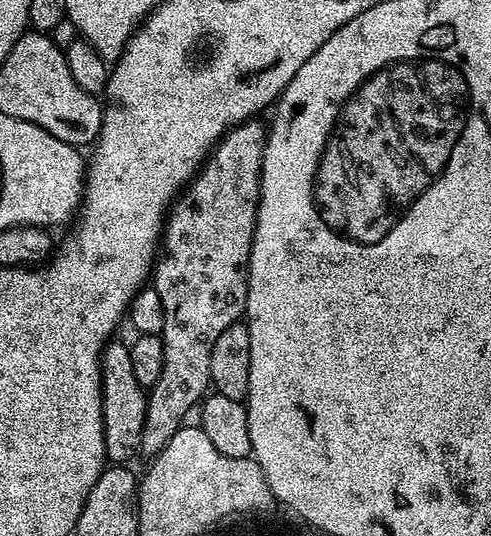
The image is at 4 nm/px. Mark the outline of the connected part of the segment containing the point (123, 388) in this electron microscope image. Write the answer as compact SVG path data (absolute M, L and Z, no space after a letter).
M109 341L104 346L104 351L100 355L100 384L102 385L102 413L104 414L104 454L113 464L116 465L128 465L133 461L132 458L137 458L140 455L140 438L142 437L142 425L146 425L146 405L148 404L148 396L146 394L146 388L142 385L138 385L138 381L134 378L134 368L130 361L130 353L128 352L128 343L122 341L122 343L116 343L117 341Z

